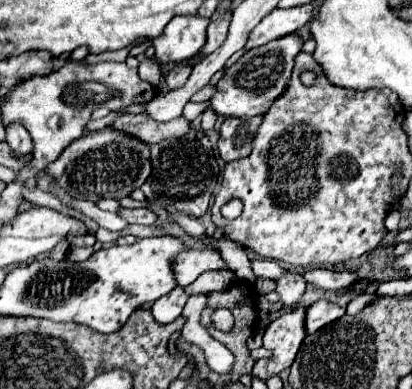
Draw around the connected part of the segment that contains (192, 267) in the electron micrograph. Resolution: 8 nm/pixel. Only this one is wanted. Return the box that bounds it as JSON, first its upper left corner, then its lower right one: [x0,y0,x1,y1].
[173,246,229,288]

